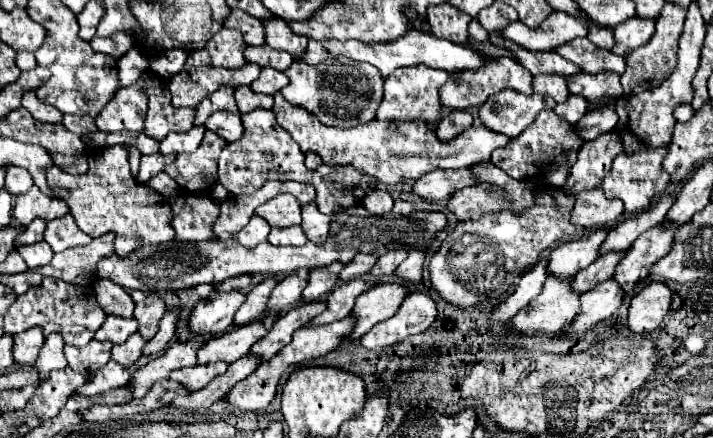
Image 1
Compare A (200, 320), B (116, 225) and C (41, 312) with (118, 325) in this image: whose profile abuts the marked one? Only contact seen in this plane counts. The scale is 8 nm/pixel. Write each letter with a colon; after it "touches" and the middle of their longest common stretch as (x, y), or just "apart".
A: apart
B: apart
C: touches (99, 326)

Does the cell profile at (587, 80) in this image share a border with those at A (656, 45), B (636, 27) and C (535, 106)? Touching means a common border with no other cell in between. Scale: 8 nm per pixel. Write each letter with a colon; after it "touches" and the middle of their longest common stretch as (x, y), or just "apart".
A: touches (621, 85)
B: apart
C: apart

